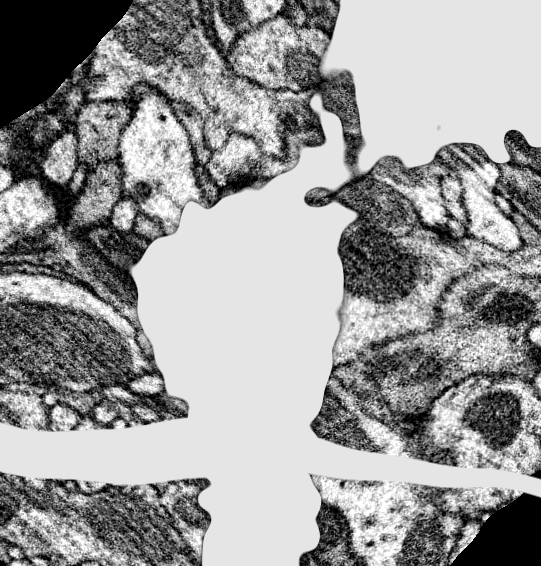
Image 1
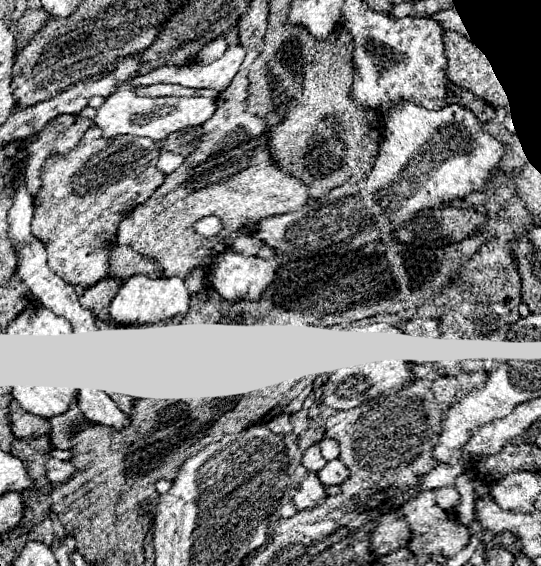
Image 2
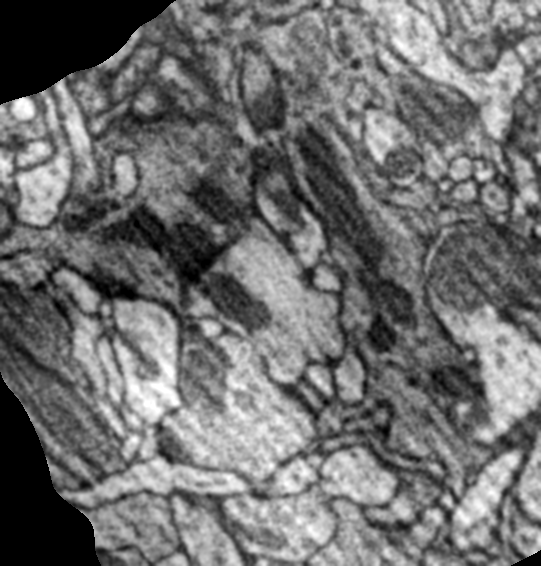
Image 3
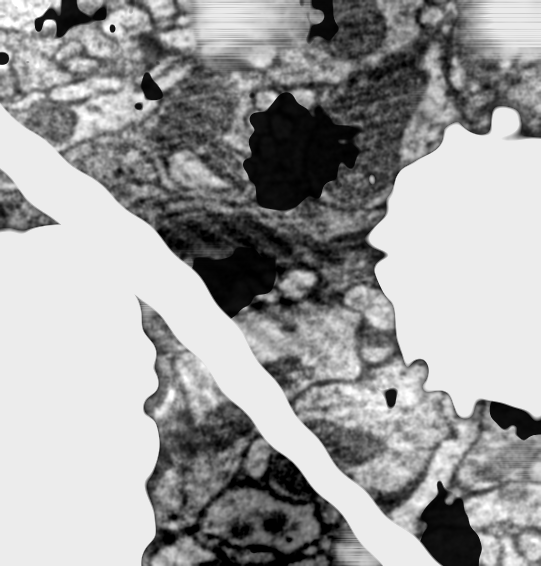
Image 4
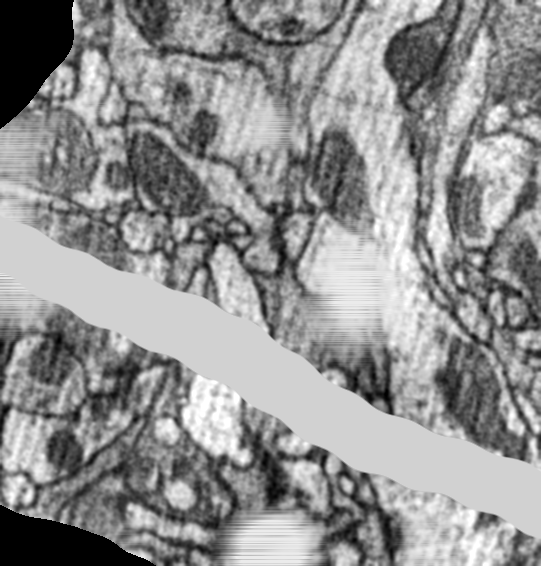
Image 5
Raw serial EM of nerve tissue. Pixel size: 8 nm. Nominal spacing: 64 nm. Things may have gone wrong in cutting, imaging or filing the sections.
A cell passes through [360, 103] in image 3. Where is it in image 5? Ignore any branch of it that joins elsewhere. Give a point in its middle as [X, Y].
[497, 116]

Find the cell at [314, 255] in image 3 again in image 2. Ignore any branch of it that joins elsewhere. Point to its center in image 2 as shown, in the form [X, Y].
[246, 245]

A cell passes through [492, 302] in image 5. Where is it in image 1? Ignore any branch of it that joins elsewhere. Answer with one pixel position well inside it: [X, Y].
[102, 414]

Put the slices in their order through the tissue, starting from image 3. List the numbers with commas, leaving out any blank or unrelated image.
3, 4, 2, 1, 5

